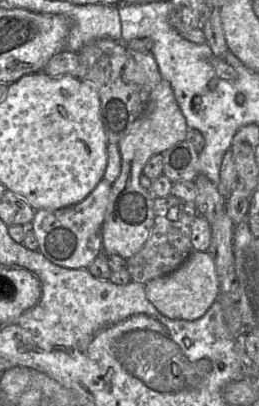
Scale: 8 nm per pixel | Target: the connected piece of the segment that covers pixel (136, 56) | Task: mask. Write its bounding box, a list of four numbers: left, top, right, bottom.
[123,39,162,91]

